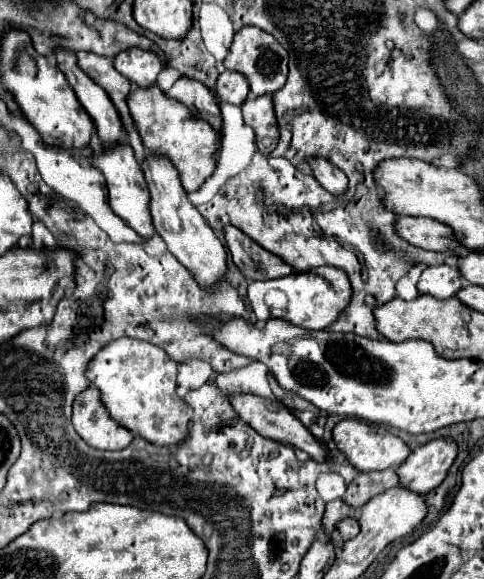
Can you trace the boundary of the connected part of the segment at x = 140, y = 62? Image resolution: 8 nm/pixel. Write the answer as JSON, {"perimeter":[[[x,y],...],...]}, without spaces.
{"perimeter":[[[139,47],[121,51],[113,61],[115,69],[139,87],[155,85],[159,71],[165,67],[165,63],[155,51],[143,51]]]}

